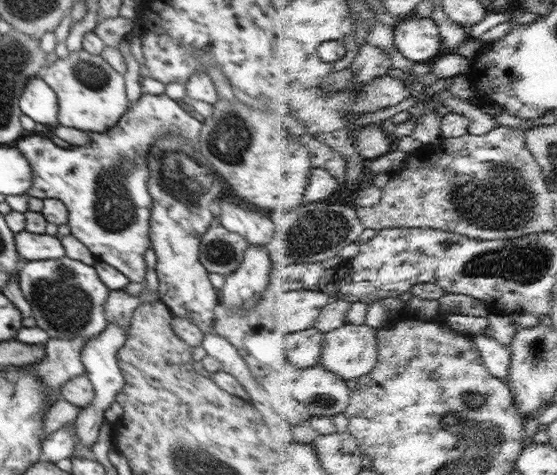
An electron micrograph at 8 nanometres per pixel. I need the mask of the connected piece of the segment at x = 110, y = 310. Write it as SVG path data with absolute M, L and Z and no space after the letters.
M123 290L111 291L106 305L103 305L105 320L108 323L122 326L128 331L134 311L140 307L141 303L139 296L128 295Z

